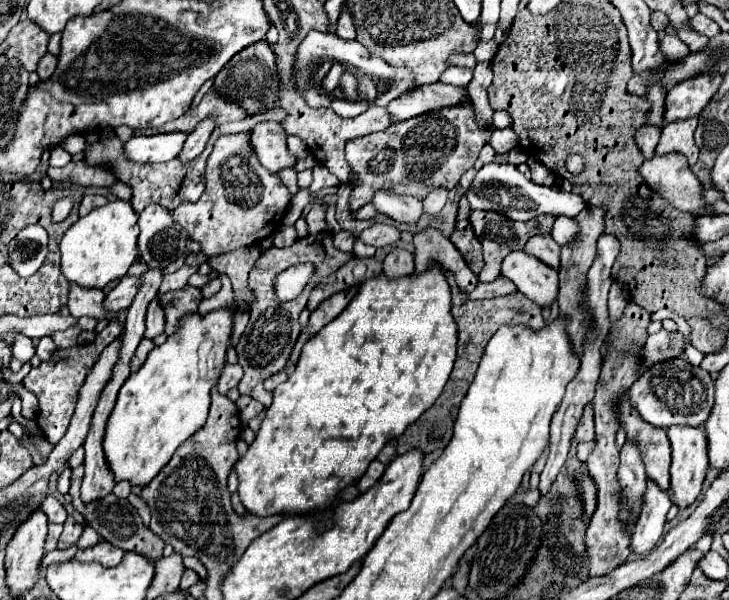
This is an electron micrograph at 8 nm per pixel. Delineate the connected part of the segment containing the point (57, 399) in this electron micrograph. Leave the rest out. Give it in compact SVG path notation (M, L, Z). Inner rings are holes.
M110 321L96 335L96 339L92 343L88 343L88 345L74 345L70 349L58 349L58 351L52 353L52 357L48 361L44 361L40 367L32 367L32 371L24 377L22 385L38 397L38 417L36 417L36 423L38 423L38 427L42 429L42 433L46 435L46 439L52 445L56 445L64 437L64 433L68 429L70 417L74 413L78 389L82 387L86 373L92 369L92 365L100 357L102 349L108 343L112 343L120 333L122 333L122 329L120 329L118 321Z

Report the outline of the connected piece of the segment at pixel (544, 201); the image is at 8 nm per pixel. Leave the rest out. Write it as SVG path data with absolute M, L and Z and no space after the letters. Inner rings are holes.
M488 163L488 165L484 165L476 173L474 183L470 185L466 197L468 197L472 209L496 211L496 213L502 213L502 215L510 217L512 221L528 221L528 219L532 219L536 215L542 215L542 213L556 213L556 215L576 217L586 207L584 199L576 193L556 191L552 187L542 187L542 185L536 185L536 183L528 181L518 171L518 167L512 165L512 163L506 163L506 165Z

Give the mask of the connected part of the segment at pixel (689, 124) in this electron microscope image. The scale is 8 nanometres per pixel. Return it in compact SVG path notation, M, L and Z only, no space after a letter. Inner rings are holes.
M690 117L684 121L672 121L662 129L660 143L656 145L656 153L682 153L686 155L688 163L694 165L698 159L698 147L694 143L694 129L698 125L698 117Z

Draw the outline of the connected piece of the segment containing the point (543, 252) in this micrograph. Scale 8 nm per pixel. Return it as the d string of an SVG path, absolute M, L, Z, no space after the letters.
M550 233L530 237L528 243L526 243L526 247L524 247L524 251L528 255L544 259L544 263L548 263L554 269L560 267L560 245L556 245L556 241L552 239Z

